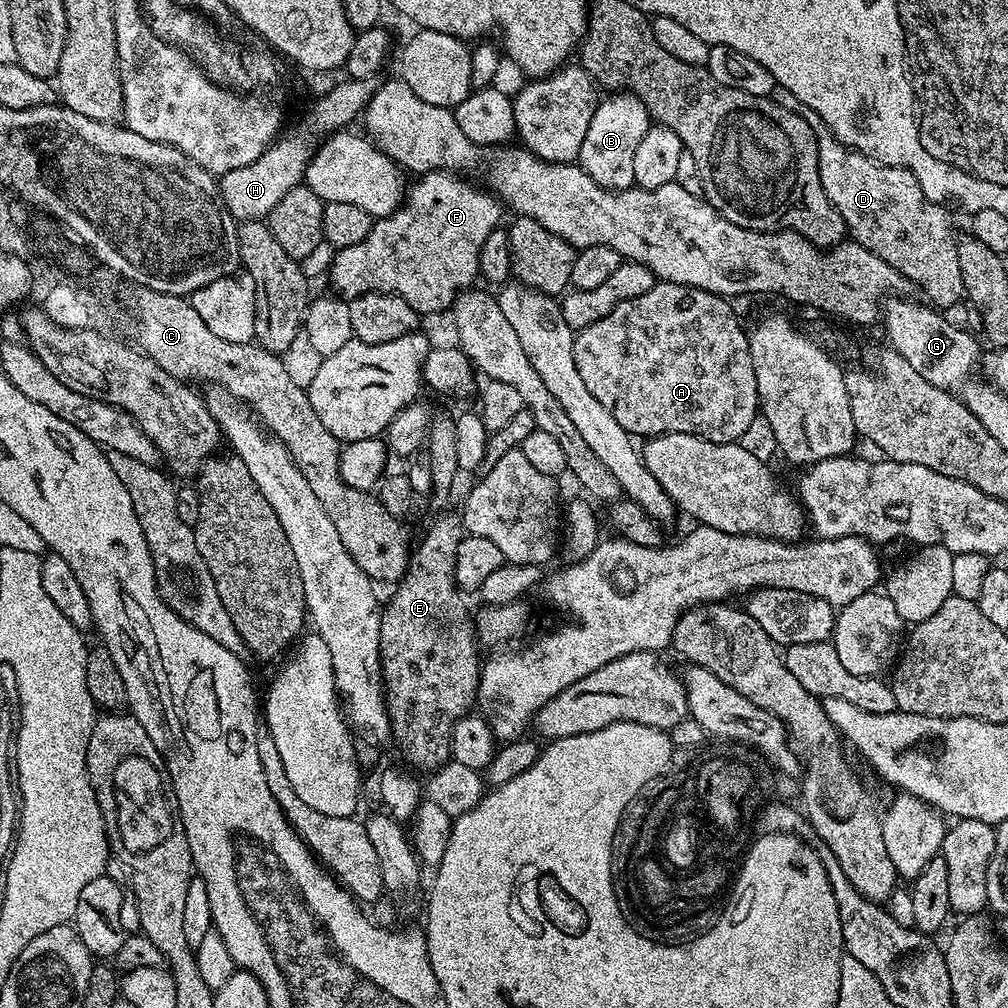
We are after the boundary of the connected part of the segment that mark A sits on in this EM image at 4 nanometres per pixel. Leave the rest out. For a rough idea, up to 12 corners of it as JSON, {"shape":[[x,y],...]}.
{"shape":[[657,282],[575,333],[633,438],[758,420],[725,297]]}

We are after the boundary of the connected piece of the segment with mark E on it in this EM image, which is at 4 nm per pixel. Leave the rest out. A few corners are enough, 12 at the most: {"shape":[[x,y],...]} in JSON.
{"shape":[[444,512],[380,612],[391,739],[449,763],[481,657]]}

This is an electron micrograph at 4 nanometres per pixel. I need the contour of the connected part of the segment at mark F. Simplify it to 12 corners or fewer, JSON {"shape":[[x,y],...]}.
{"shape":[[445,171],[362,242],[331,291],[447,313],[477,283],[500,201]]}

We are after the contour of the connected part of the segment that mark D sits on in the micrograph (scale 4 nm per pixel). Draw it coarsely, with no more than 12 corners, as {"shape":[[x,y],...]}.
{"shape":[[821,127],[847,235],[927,303],[965,299],[949,209]]}

